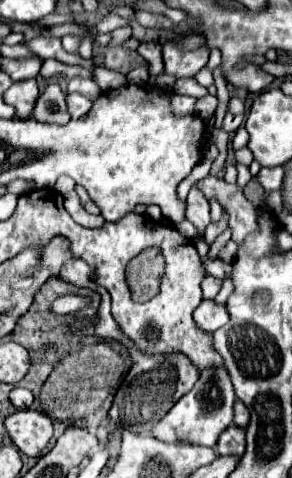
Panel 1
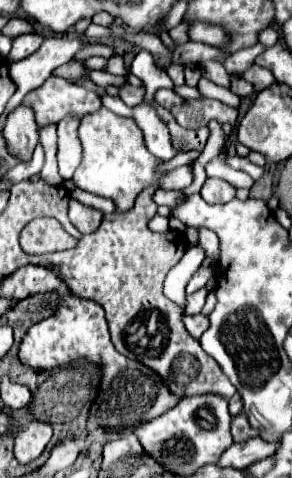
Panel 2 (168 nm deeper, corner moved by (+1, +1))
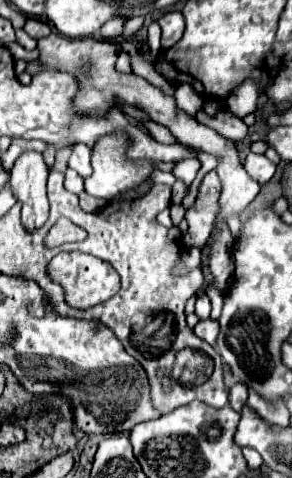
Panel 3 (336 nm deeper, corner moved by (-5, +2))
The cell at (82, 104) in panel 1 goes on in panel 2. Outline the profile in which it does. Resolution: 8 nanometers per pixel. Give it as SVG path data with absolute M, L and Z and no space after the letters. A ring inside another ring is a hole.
M74 116L64 118L58 124L58 166L60 176L70 180L82 160L82 146L78 140L78 120Z

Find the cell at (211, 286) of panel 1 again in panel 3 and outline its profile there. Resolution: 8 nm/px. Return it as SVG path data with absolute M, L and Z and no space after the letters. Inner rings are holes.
M200 293L196 299L196 315L198 319L210 317L210 299L206 299L206 293Z

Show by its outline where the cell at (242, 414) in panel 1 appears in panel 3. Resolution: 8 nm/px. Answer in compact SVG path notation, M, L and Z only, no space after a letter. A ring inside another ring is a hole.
M234 383L230 387L230 401L228 401L230 407L240 413L242 407L244 407L244 403L246 403L246 399L248 399L248 389L242 383Z

